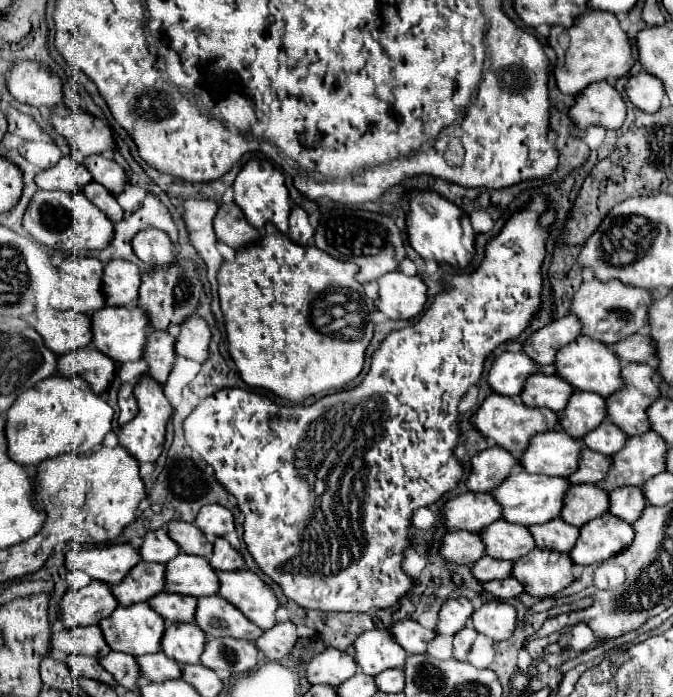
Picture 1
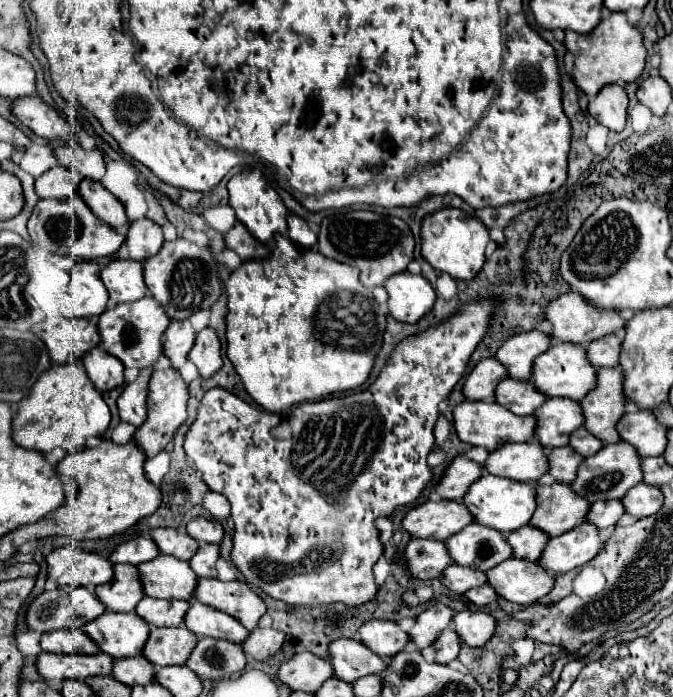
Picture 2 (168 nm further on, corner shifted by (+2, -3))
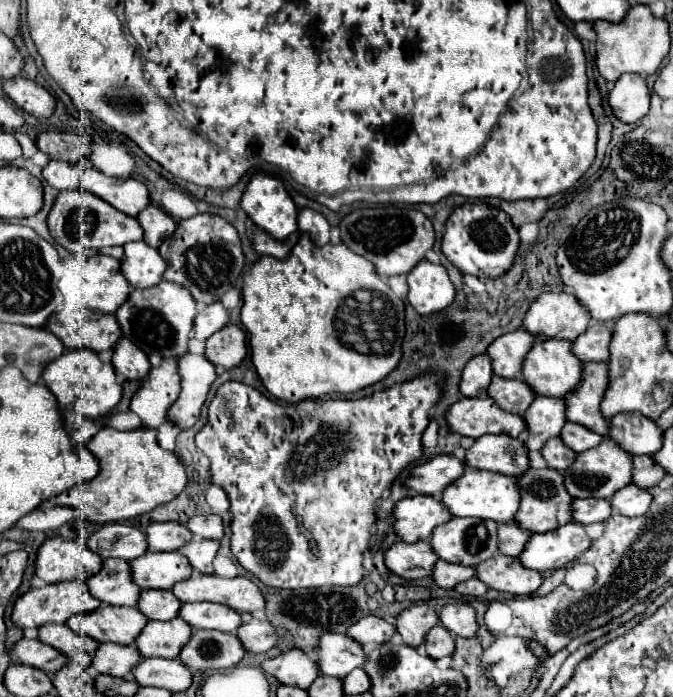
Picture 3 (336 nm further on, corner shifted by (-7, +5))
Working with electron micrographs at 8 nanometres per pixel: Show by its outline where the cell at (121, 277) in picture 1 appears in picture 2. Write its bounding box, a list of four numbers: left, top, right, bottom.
[101,259,147,305]

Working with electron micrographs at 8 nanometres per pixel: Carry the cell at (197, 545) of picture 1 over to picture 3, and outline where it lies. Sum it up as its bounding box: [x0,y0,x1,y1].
[146,521,192,551]

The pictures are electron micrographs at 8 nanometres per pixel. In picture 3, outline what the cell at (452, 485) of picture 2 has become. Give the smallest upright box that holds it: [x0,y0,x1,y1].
[404,455,466,497]

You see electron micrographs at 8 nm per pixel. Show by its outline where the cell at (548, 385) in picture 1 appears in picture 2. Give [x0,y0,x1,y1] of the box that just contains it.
[495,377,547,415]

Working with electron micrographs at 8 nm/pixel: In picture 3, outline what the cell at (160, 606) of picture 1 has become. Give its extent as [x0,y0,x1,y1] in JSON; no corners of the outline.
[140,589,182,621]

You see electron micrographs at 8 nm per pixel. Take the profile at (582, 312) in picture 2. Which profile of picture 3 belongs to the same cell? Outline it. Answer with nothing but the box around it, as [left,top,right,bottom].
[522,293,590,341]

